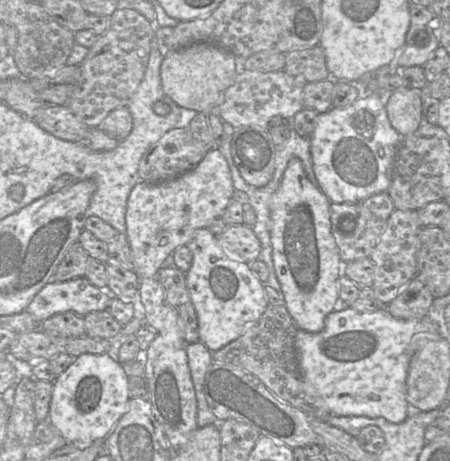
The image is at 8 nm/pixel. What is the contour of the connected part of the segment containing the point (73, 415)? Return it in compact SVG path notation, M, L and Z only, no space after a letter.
M84 353L79 355L52 384L53 391L48 419L55 429L66 439L67 443L105 441L105 437L109 437L114 431L121 416L128 411L128 403L130 400L128 375L122 364L113 360L106 353Z

